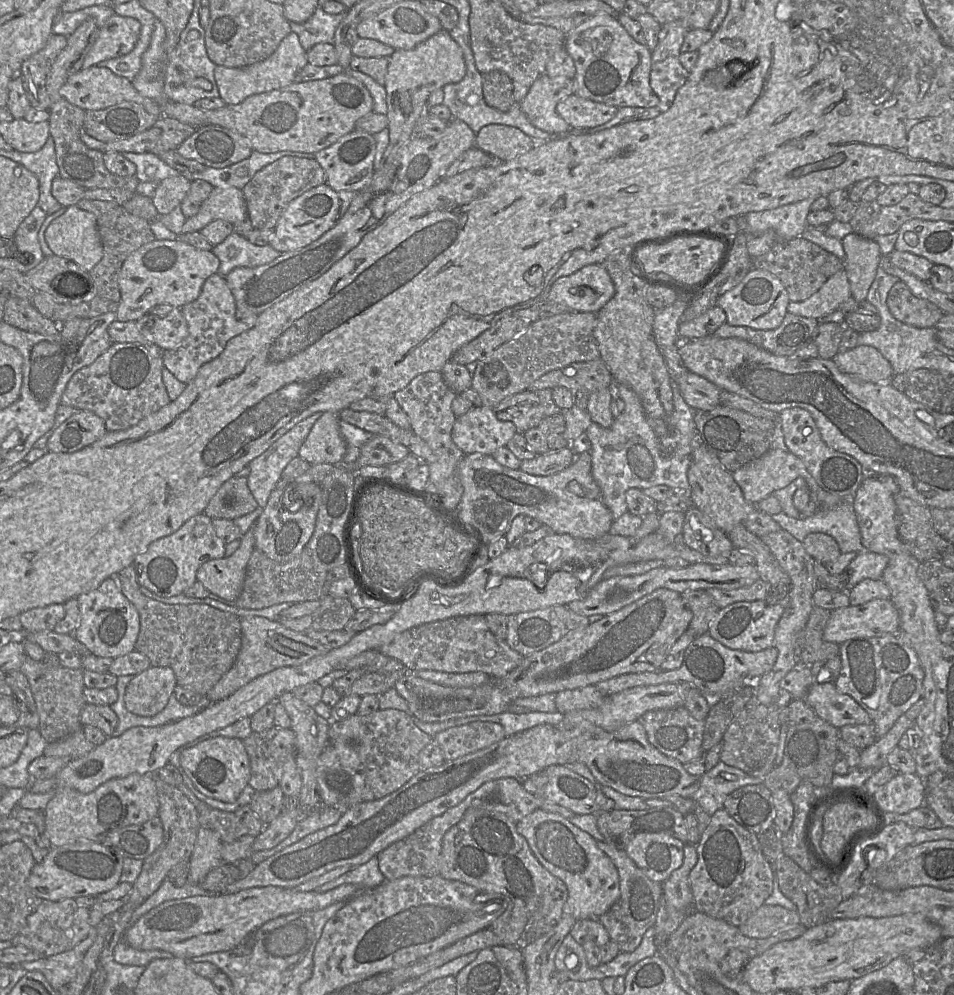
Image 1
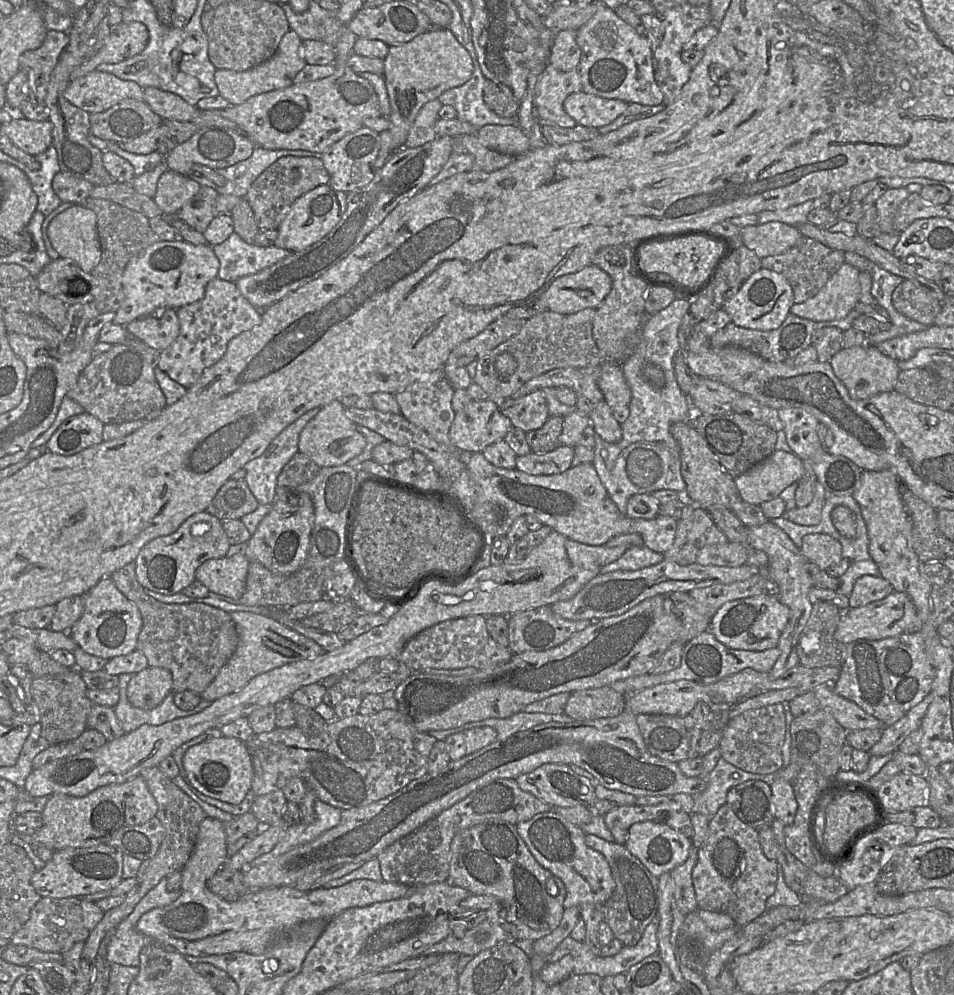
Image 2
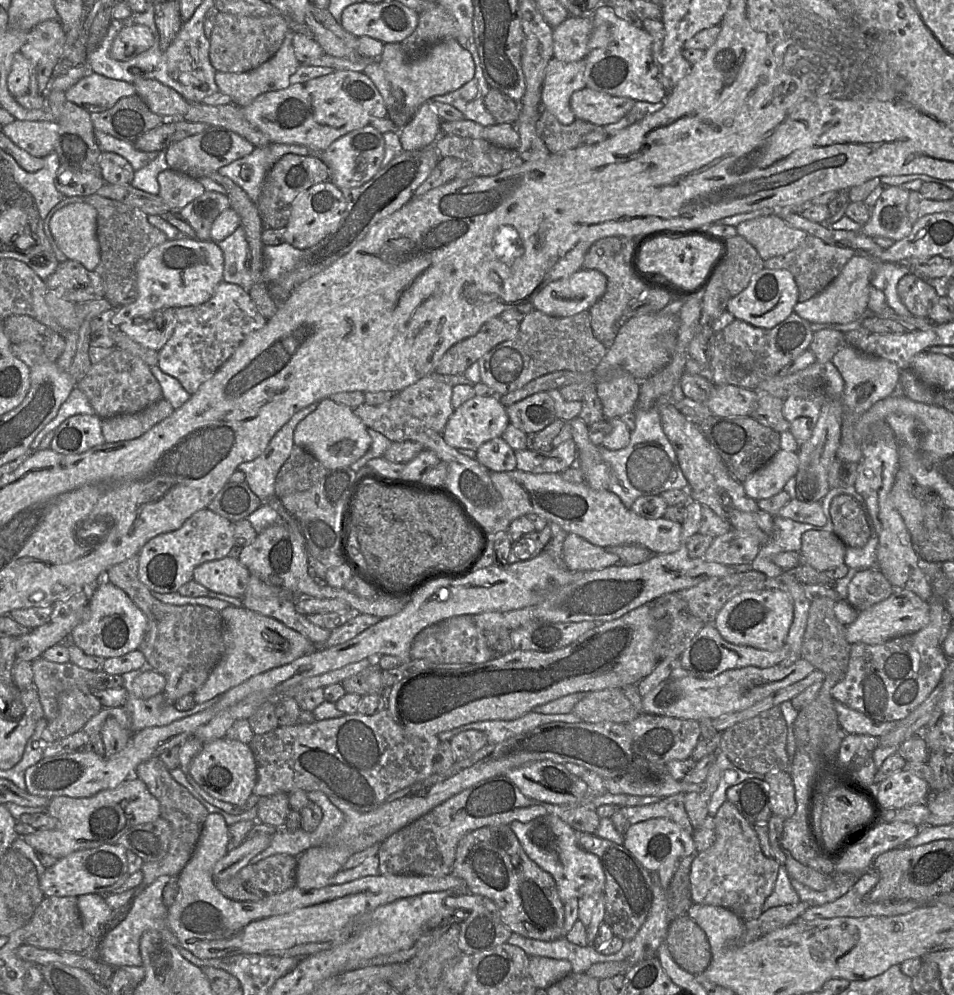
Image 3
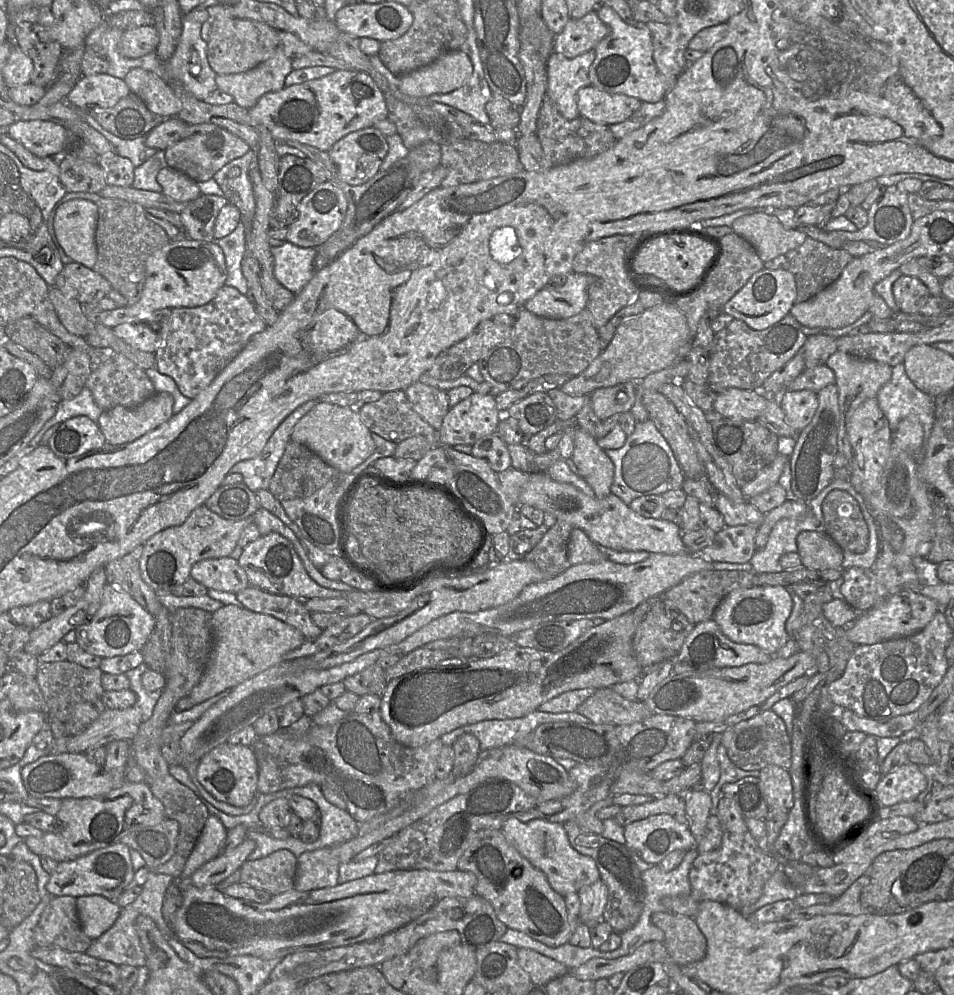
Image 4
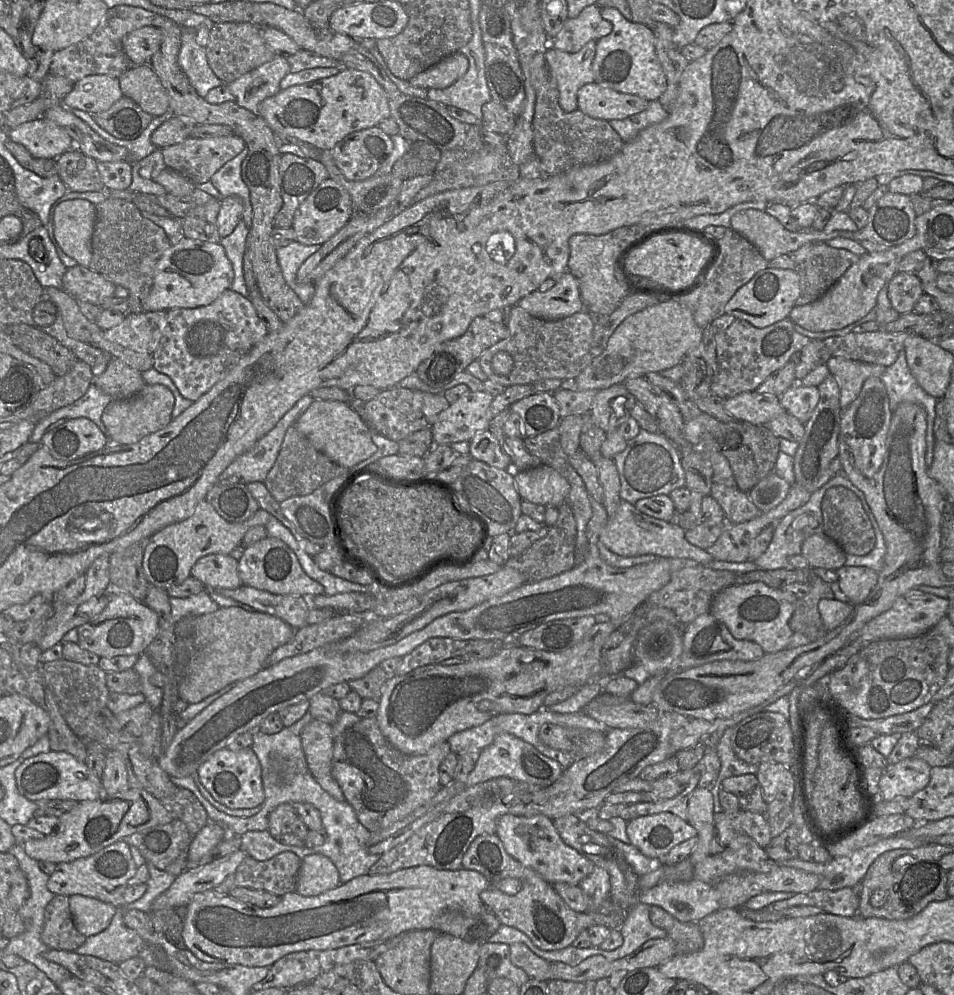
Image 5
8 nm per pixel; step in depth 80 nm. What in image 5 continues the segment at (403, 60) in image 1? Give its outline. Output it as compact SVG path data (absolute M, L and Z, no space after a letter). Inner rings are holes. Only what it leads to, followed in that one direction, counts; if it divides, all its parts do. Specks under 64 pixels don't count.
M455 52L408 81L414 87L445 89L461 78L468 68L468 58Z

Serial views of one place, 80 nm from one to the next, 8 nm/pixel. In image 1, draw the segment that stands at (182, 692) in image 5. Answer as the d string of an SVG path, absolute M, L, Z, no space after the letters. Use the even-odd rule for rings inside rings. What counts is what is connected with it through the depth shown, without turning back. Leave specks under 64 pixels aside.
M247 616L240 618L240 621L242 645L236 661L207 695L203 696L212 702L231 696L253 679L277 668L298 666L313 657L324 655L331 650L304 633L284 627L278 620L269 620L259 616Z

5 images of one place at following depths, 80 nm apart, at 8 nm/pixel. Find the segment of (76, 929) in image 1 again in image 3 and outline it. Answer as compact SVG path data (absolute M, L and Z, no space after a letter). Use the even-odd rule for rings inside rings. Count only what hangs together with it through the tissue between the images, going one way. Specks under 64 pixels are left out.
M45 896L24 929L24 944L42 949L84 953L93 939L83 928L76 896Z

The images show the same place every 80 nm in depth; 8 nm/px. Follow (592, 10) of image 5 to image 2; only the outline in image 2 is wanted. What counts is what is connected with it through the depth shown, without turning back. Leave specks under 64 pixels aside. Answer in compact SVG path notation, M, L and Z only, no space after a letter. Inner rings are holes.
M562 30L555 33L549 64L564 72L578 69L581 50L576 42L576 31Z

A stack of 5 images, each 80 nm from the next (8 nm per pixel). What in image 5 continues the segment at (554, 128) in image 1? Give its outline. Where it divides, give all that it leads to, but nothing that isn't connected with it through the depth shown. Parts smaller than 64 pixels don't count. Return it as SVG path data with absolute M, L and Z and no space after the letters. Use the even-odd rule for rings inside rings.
M589 41L580 51L568 53L549 48L545 59L550 73L557 82L559 105L565 112L578 109L578 91L585 84L595 82L592 63L597 41Z

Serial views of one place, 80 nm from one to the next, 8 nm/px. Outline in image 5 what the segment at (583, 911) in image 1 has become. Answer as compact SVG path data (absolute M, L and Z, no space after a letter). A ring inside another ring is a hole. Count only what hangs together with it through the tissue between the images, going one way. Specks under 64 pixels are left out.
M504 814L497 820L496 834L510 856L537 872L550 884L564 882L579 885L596 866L591 860L568 846L560 837L553 820L542 814L529 817Z

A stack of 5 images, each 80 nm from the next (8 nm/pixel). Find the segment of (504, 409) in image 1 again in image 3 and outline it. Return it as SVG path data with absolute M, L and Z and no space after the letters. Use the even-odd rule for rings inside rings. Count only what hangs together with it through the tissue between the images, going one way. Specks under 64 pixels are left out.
M538 392L506 407L509 421L526 434L538 432L557 418L555 404L547 392Z

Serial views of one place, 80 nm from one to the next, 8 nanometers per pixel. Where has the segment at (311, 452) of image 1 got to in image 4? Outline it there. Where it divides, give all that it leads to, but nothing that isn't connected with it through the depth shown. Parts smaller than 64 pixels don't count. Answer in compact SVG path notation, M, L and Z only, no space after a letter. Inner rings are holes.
M319 402L294 426L292 441L305 445L339 472L349 473L375 450L370 430L360 418L356 407L342 407Z

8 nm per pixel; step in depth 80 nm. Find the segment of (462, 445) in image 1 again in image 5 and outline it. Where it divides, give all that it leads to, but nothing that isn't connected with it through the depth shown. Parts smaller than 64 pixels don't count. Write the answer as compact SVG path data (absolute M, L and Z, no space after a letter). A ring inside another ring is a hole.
M469 391L439 413L431 425L435 445L470 441L477 433L489 429L490 405L494 396L486 391Z

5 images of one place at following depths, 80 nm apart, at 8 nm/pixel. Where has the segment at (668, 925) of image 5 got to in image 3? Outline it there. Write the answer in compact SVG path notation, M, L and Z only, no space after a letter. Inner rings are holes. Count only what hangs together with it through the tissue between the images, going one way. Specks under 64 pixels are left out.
M688 914L670 921L666 944L674 961L693 975L704 972L711 961L707 936Z

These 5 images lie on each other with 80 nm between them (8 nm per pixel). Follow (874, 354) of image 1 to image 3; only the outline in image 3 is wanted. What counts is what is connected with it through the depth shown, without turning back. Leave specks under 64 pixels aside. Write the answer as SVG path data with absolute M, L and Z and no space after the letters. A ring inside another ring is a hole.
M848 345L841 348L830 362L836 367L845 383L841 398L841 437L844 437L844 442L848 442L852 439L853 429L859 417L876 402L893 394L898 385L901 370L889 360L865 354L856 347Z

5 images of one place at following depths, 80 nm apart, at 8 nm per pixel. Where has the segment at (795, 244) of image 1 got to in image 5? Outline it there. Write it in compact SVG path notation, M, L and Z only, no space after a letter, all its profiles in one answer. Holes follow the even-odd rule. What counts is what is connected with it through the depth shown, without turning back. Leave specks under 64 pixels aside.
M810 242L793 252L780 255L768 262L768 268L793 270L800 278L800 295L796 306L812 303L824 295L860 256L842 248L833 248L827 242Z

